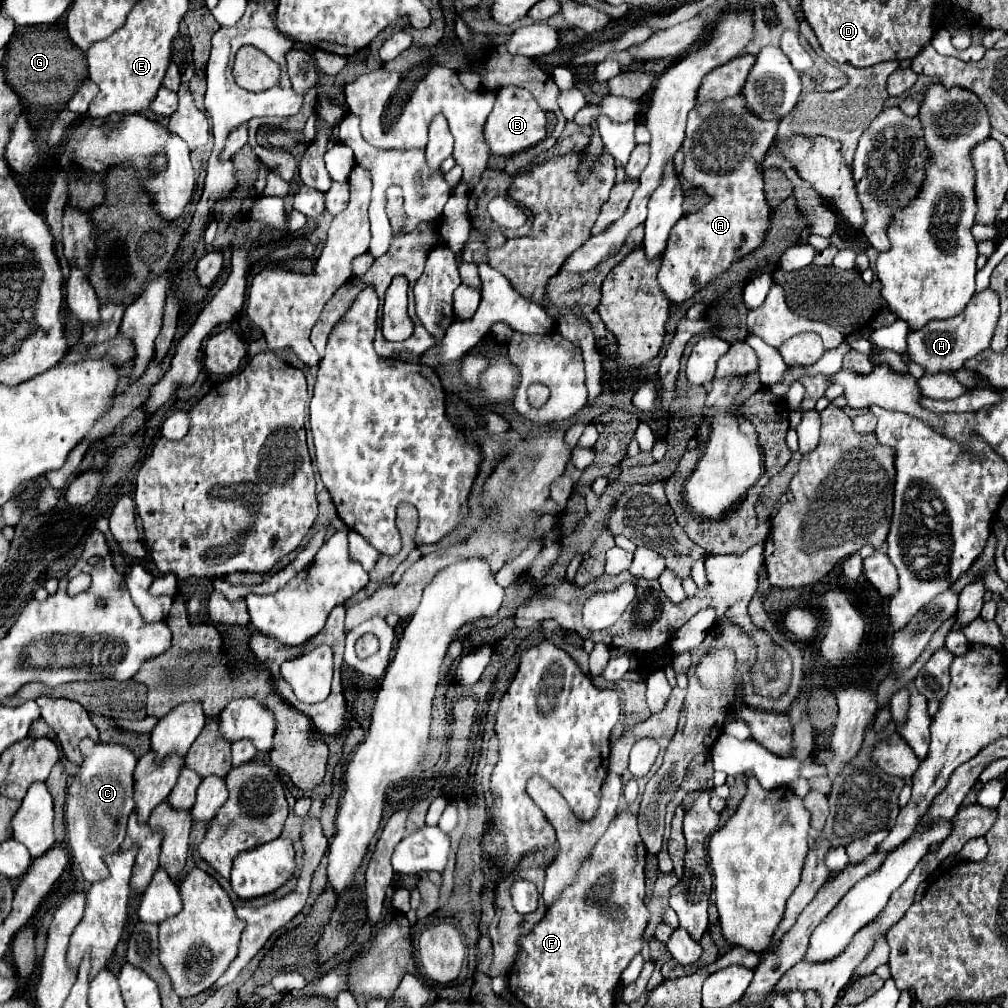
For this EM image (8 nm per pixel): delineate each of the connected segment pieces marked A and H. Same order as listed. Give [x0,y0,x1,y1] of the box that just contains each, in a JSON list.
[[657,95,779,303],[907,289,999,375]]

